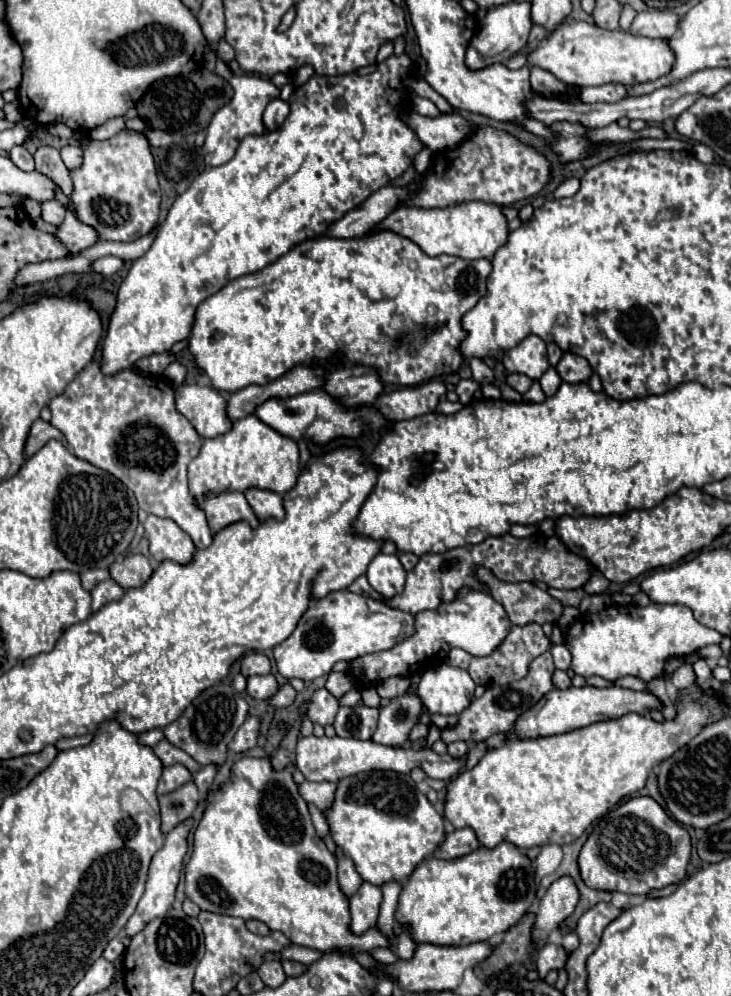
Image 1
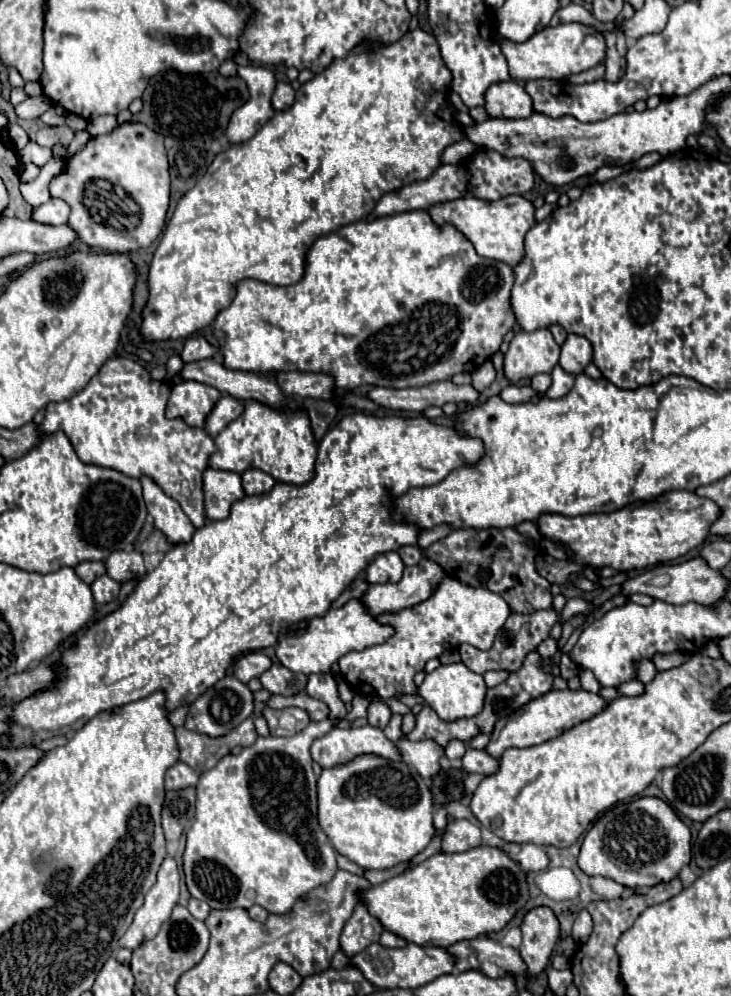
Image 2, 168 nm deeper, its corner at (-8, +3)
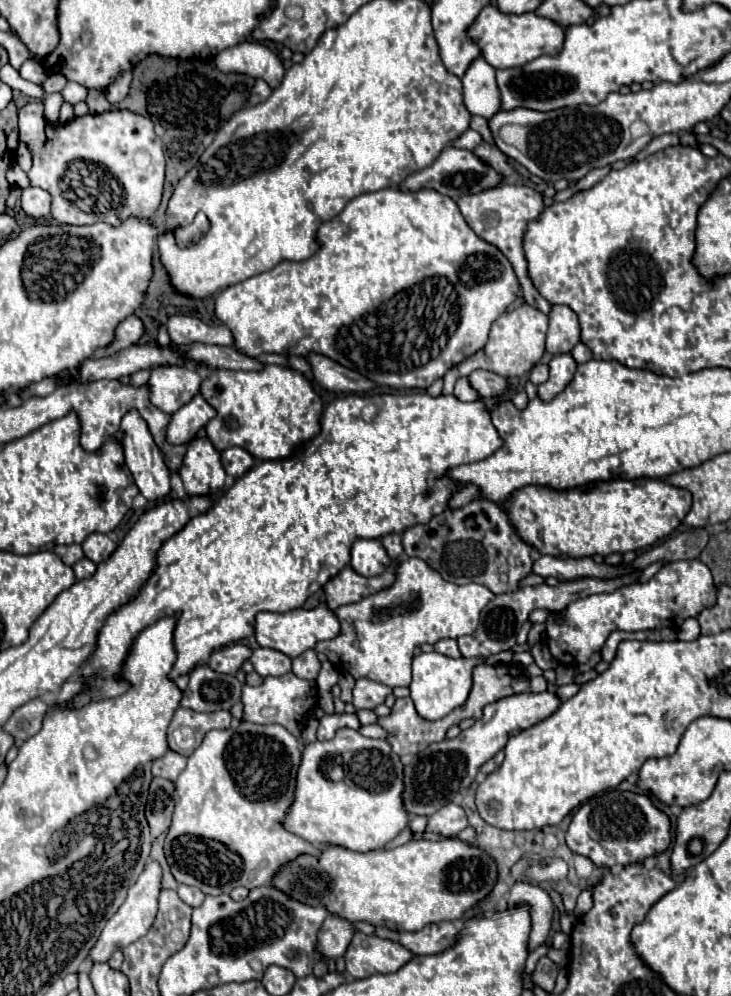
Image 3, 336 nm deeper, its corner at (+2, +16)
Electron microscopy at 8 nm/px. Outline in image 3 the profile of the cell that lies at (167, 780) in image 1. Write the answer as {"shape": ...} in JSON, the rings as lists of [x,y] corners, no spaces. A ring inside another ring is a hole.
{"shape":[[[168,750],[162,758],[154,760],[152,776],[160,776],[160,778],[166,778],[166,780],[174,782],[184,766],[186,766],[186,758],[182,754],[178,754],[178,752]]]}

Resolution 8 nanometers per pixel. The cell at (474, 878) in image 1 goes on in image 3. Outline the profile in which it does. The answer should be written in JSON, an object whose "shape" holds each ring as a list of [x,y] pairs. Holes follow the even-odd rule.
{"shape":[[[410,840],[398,848],[382,848],[372,852],[354,852],[342,846],[326,844],[320,848],[320,856],[302,854],[286,864],[274,874],[272,886],[310,906],[324,906],[330,914],[346,918],[350,922],[368,922],[372,926],[384,926],[398,932],[416,932],[426,924],[436,924],[442,920],[458,920],[466,910],[470,910],[478,900],[490,894],[498,876],[496,862],[480,848],[468,846],[462,840]]]}

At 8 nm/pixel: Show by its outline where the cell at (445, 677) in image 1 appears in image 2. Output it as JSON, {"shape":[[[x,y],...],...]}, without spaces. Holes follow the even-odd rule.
{"shape":[[[452,663],[452,665],[440,665],[432,673],[428,673],[424,677],[424,683],[420,685],[418,693],[438,713],[440,719],[456,721],[456,719],[464,719],[464,717],[474,717],[482,711],[486,683],[484,683],[482,675],[472,673],[464,663]]]}

